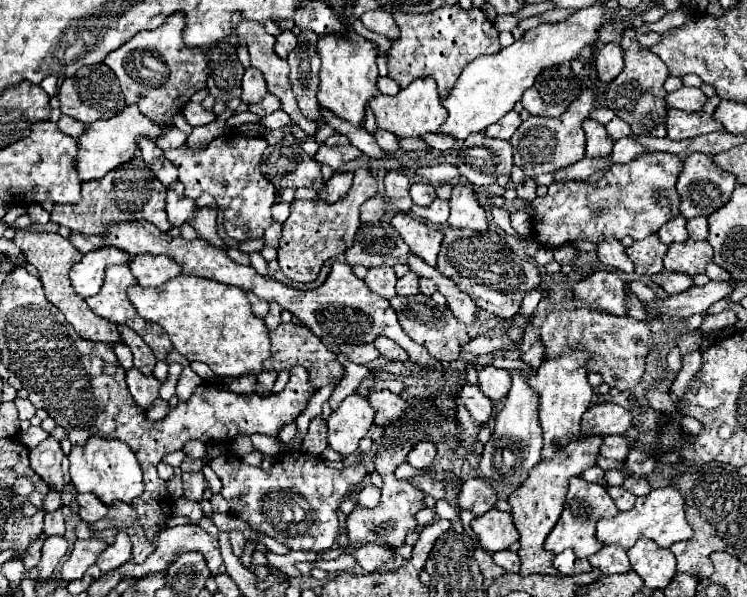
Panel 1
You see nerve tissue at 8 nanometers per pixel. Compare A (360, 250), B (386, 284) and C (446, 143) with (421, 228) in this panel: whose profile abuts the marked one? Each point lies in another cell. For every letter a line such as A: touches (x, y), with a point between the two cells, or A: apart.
A: touches (400, 236)
B: apart
C: apart

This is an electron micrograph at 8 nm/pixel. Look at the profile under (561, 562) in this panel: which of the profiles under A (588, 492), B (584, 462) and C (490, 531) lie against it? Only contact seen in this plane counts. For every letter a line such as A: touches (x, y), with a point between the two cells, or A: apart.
A: touches (574, 553)
B: touches (555, 568)
C: apart

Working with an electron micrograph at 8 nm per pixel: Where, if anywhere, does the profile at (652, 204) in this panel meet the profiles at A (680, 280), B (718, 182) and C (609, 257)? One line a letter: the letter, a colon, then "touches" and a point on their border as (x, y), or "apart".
A: apart
B: touches (676, 184)
C: touches (609, 237)

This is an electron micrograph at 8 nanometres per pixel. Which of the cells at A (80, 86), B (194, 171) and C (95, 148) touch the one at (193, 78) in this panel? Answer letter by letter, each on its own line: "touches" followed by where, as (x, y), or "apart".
A: touches (117, 81)
B: apart
C: touches (146, 115)

